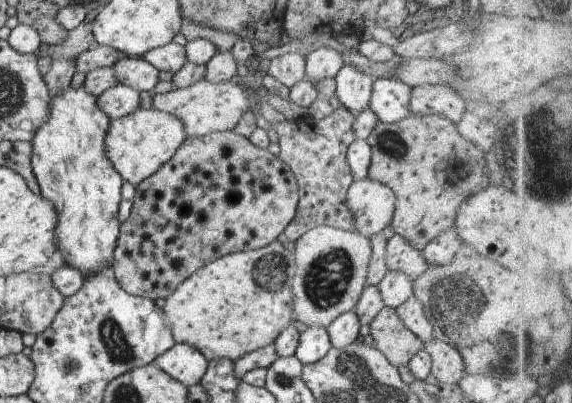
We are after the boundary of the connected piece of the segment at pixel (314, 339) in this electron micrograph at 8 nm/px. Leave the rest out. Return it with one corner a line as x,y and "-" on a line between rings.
322,326
302,328
295,351
303,364
316,363
332,347
327,328

